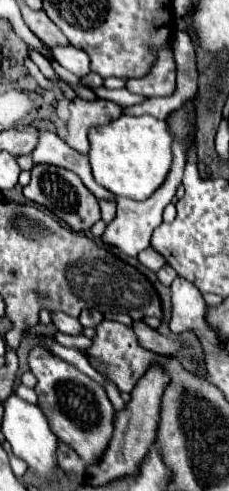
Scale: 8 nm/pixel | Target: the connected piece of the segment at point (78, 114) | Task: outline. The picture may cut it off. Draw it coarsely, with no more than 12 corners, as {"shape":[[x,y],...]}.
{"shape":[[105,99],[69,103],[65,143],[89,153],[89,129],[121,117]]}

